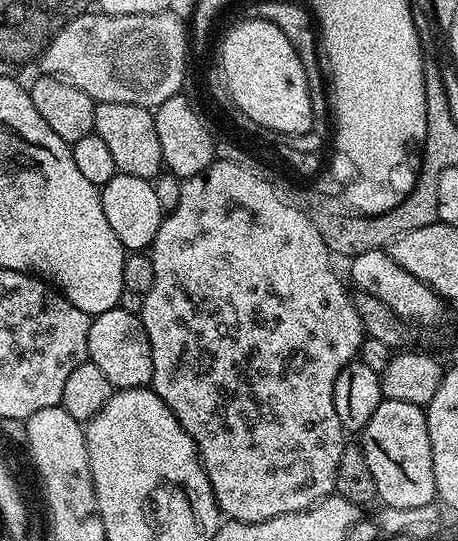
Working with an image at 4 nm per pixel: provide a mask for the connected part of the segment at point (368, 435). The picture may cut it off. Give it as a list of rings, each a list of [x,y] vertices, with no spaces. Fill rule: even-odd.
[[[383,400],[360,431],[360,438],[383,507],[419,508],[435,501],[432,444],[423,407],[404,404],[404,400]]]

